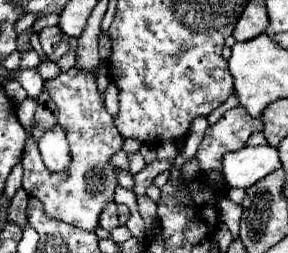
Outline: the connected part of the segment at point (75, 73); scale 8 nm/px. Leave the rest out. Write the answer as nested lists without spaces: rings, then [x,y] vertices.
[[[72,67],[68,71],[62,71],[58,77],[44,81],[44,89],[58,103],[60,125],[70,141],[72,165],[70,165],[70,173],[50,173],[42,163],[37,141],[30,137],[26,141],[26,149],[22,157],[22,165],[24,165],[22,187],[30,197],[42,201],[50,217],[86,231],[94,231],[94,227],[98,225],[98,213],[102,211],[102,205],[114,199],[114,189],[118,181],[116,181],[116,169],[108,161],[122,147],[124,139],[118,133],[114,119],[110,117],[98,95],[94,75]]]

